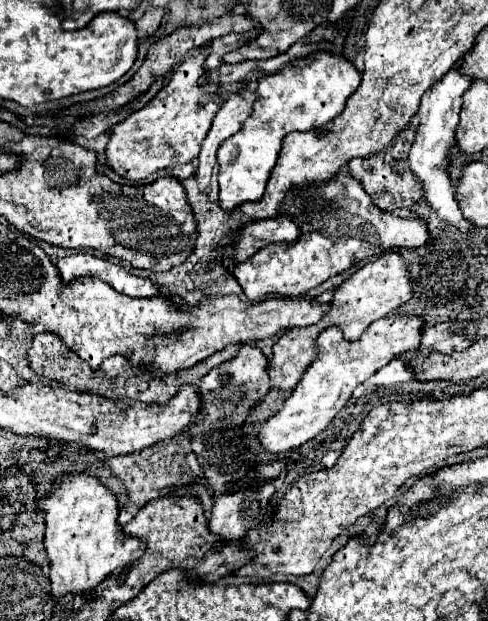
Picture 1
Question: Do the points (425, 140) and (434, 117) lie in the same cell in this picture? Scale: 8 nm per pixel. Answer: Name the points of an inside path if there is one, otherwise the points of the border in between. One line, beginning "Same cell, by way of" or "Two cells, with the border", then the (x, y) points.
Same cell, by way of (434, 130)

